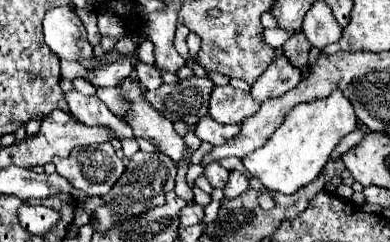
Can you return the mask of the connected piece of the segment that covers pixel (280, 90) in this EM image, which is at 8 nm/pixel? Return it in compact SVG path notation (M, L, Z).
M277 50L277 62L273 64L275 66L269 66L269 70L265 70L265 74L251 86L251 96L257 102L281 98L301 82L301 72L285 62L281 50Z

